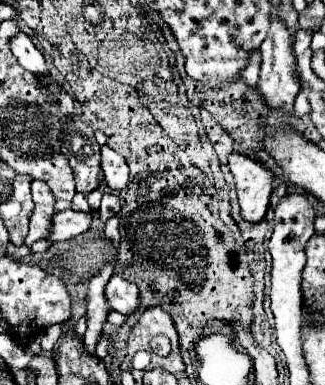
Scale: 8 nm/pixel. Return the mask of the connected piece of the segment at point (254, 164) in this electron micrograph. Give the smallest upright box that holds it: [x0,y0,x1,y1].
[229,155,273,223]

